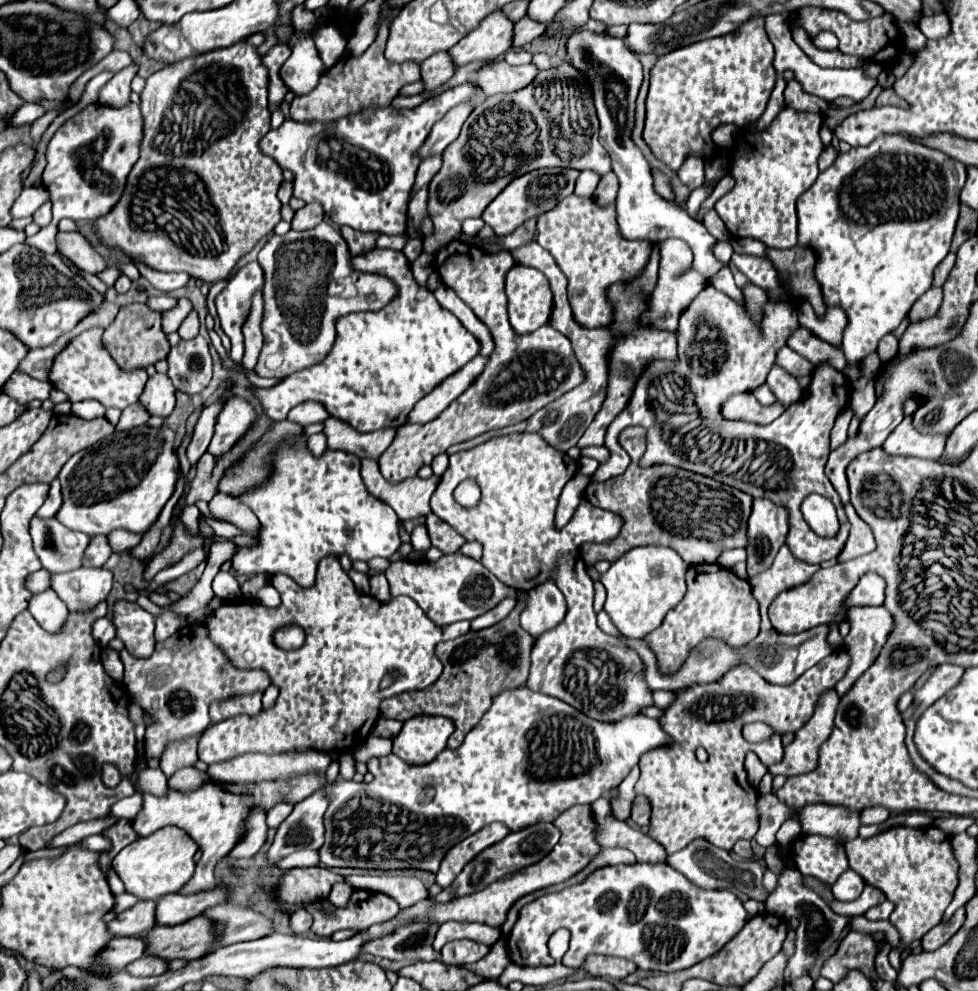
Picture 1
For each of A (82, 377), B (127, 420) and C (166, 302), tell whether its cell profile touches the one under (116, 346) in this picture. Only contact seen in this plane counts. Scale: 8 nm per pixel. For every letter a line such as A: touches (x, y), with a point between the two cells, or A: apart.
A: touches (115, 358)
B: apart
C: touches (151, 308)

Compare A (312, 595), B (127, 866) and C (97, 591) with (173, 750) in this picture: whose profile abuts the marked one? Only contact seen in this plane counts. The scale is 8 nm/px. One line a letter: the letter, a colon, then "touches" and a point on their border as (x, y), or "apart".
A: touches (196, 748)
B: apart
C: apart

